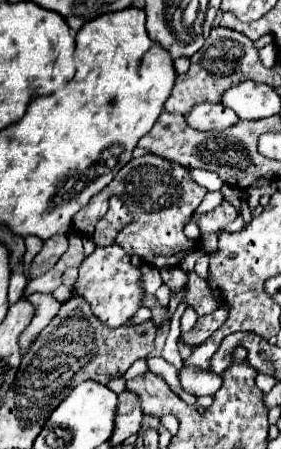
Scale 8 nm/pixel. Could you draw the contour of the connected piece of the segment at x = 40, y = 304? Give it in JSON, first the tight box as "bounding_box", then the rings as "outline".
{"bounding_box":[21,294,61,348],"outline":[[[31,294],[27,298],[33,306],[35,306],[35,318],[31,320],[31,324],[25,328],[25,332],[21,334],[21,348],[29,348],[29,344],[37,337],[37,334],[49,324],[51,318],[57,314],[57,308],[61,306],[51,294]]]}

